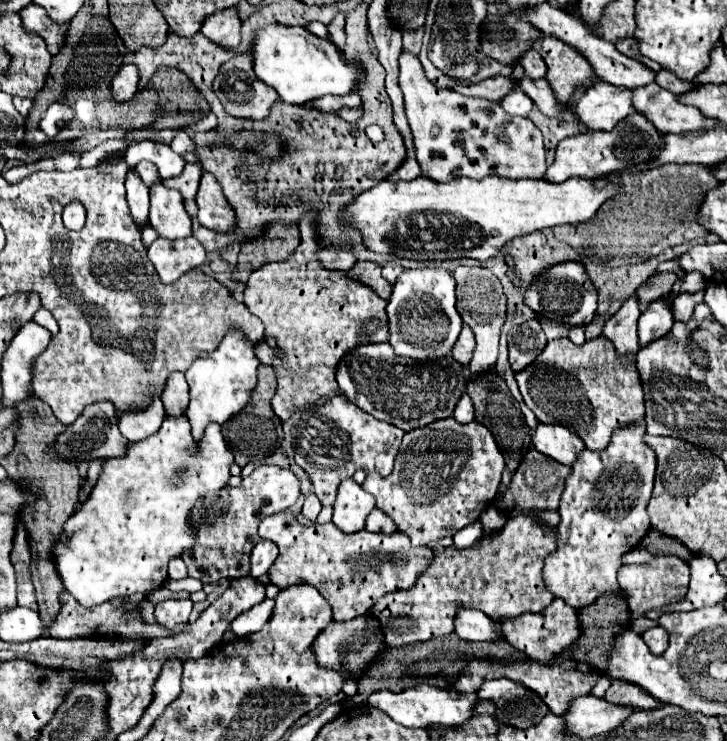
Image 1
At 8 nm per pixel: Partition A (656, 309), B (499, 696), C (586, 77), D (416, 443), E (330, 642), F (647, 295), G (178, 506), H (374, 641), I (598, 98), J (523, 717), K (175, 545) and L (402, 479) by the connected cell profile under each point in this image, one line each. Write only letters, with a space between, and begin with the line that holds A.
A
B J
C
D L
E H
F
G K
I

